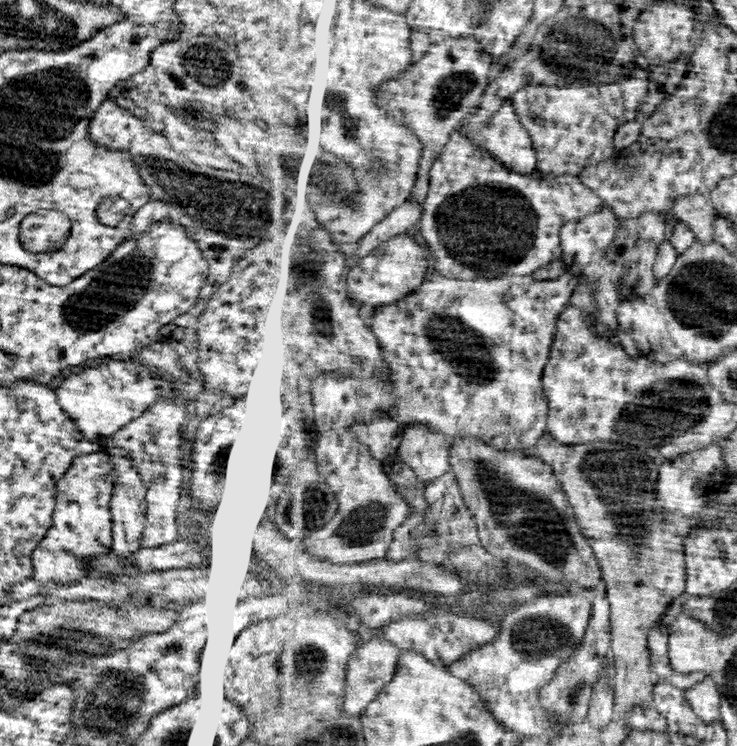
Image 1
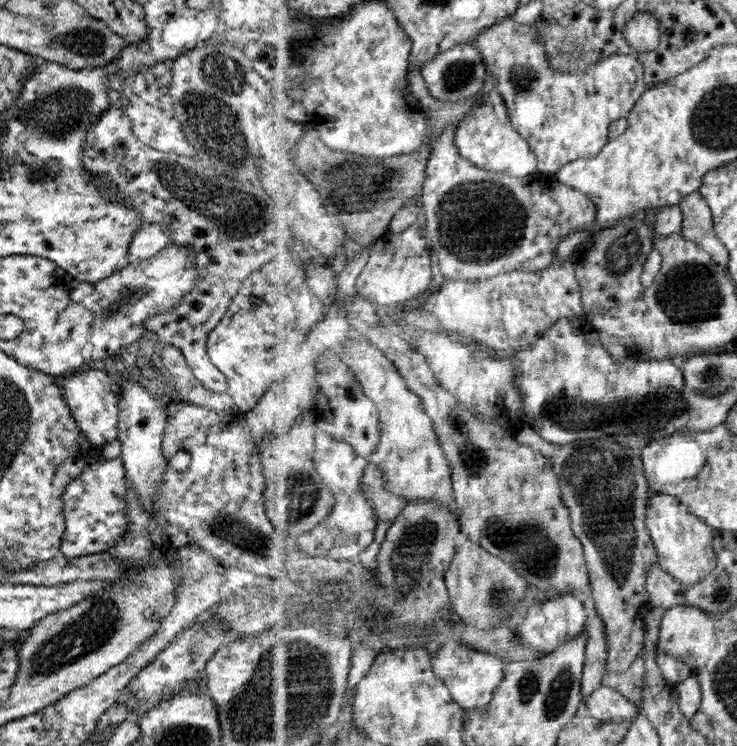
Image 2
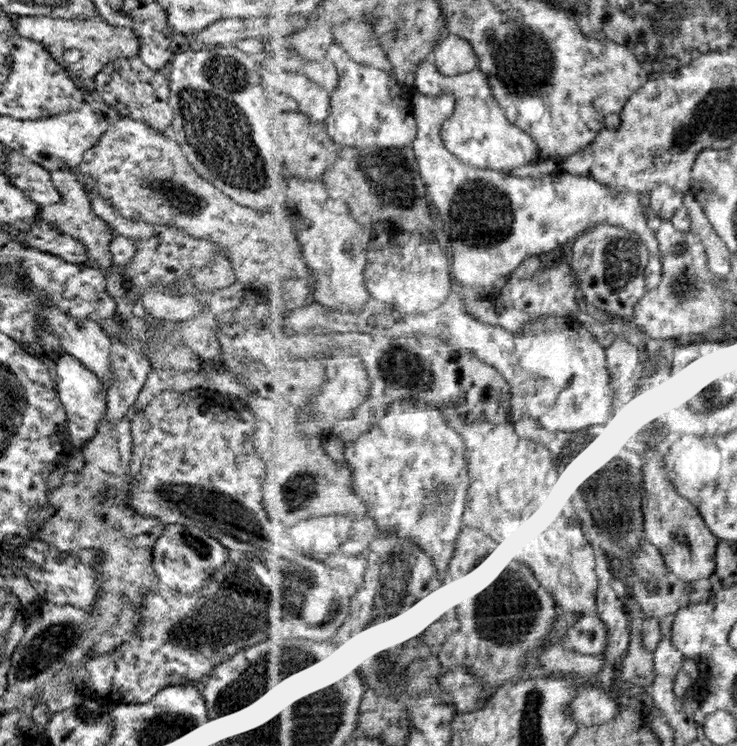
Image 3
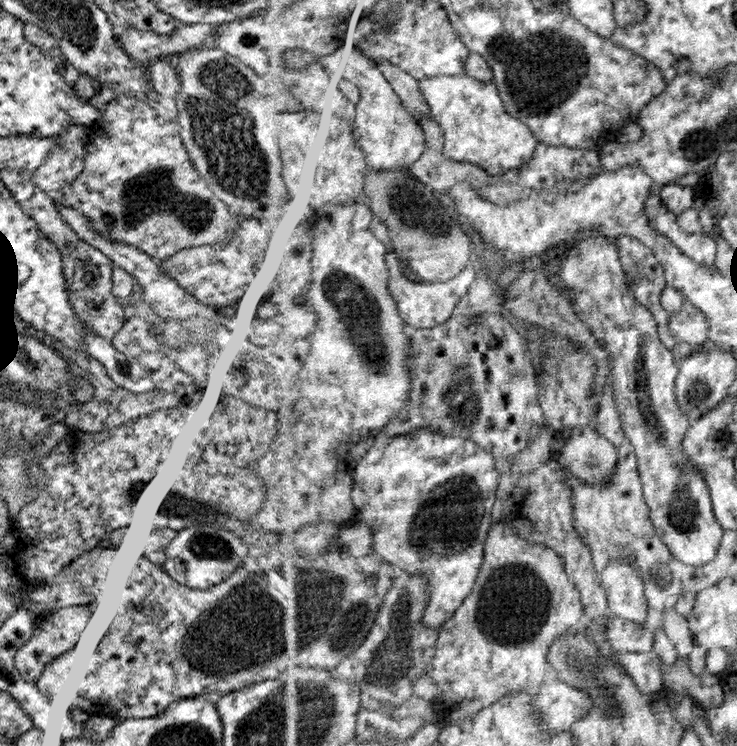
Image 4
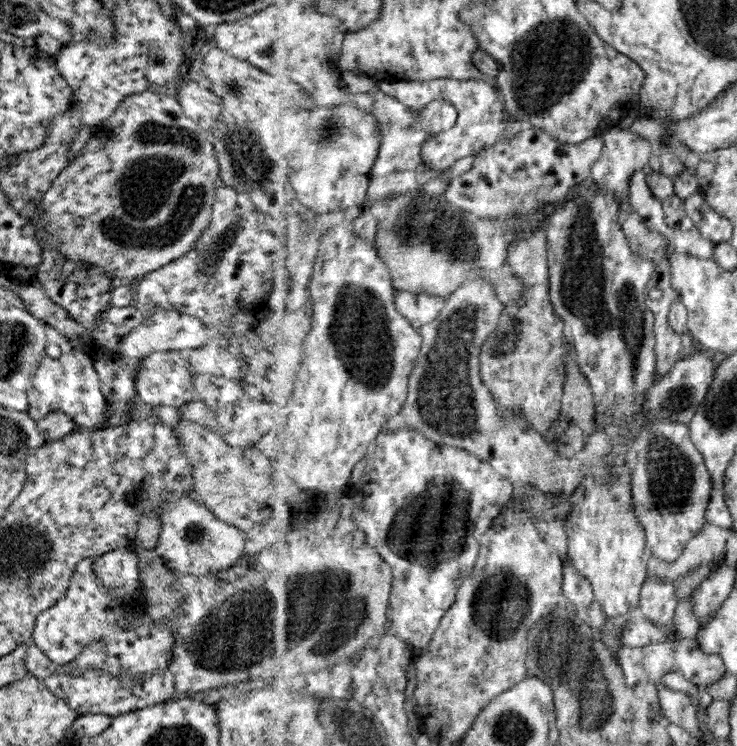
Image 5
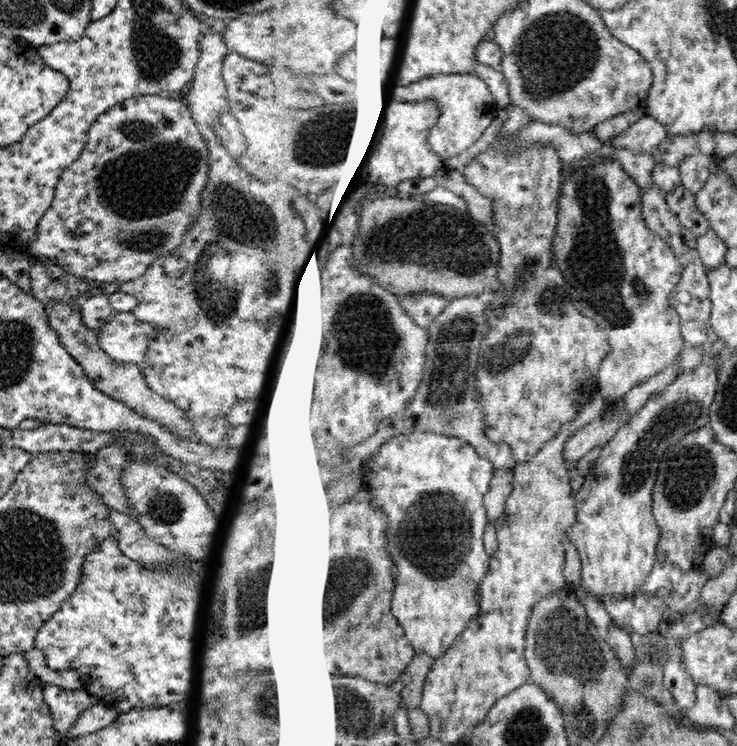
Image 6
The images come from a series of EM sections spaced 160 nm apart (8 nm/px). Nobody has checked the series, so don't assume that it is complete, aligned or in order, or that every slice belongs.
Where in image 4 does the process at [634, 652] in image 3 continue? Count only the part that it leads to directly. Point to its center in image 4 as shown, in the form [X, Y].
[706, 690]

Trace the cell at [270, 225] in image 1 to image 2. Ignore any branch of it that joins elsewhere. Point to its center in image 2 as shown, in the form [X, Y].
[220, 208]

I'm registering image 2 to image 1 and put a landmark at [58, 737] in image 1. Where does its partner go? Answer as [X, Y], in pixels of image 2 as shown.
[78, 740]

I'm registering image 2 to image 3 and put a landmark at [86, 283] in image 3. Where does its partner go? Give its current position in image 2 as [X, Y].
[96, 297]

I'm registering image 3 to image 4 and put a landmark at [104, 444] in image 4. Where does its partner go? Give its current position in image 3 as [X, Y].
[106, 437]

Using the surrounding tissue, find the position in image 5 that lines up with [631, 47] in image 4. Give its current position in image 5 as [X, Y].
[621, 43]

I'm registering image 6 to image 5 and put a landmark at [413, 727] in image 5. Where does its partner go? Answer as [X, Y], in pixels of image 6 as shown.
[425, 727]

